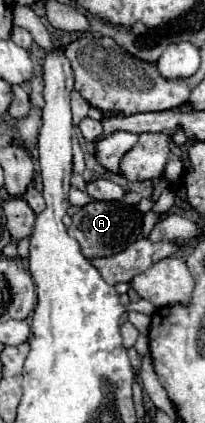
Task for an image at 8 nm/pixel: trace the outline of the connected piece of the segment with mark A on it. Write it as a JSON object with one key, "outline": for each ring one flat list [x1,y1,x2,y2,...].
{"outline":[[90,202,82,206,74,216,68,228,68,234,78,240,82,254,86,258,112,256,126,250,132,242,140,238,142,232,142,212,136,206,124,202]]}

